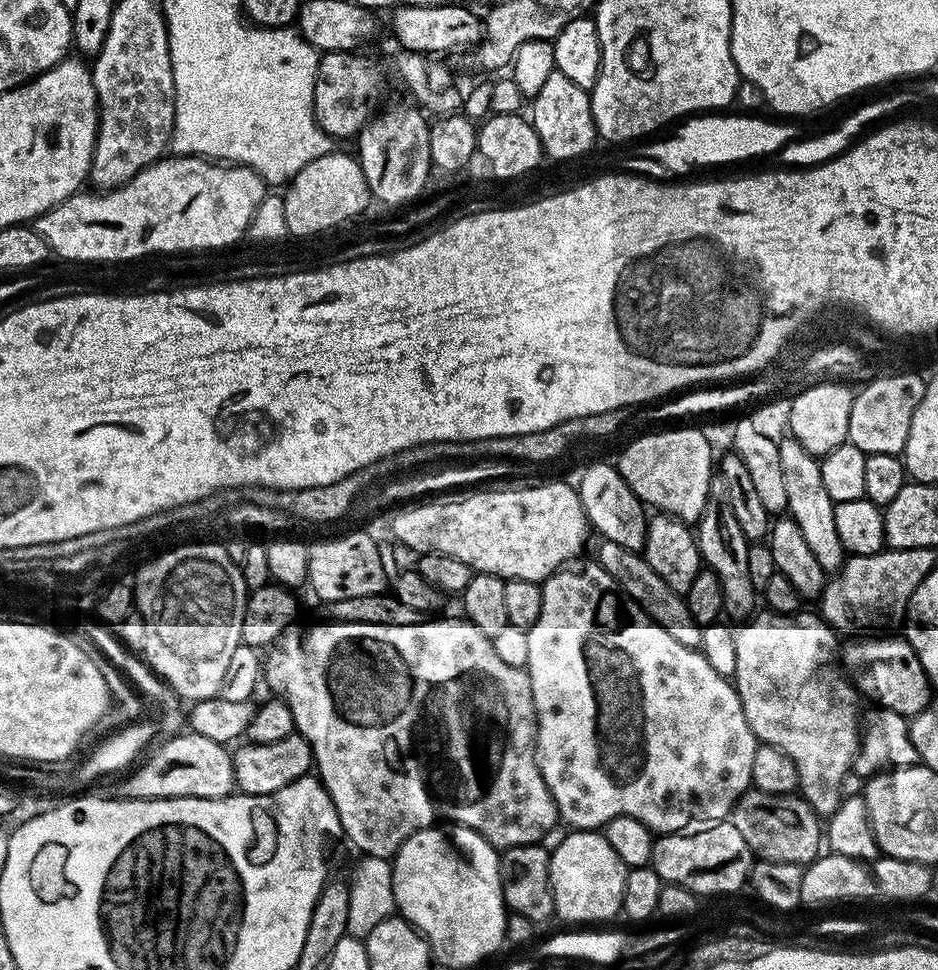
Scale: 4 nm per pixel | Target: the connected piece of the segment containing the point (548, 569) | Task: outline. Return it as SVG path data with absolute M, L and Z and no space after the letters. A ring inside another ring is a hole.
M552 480L549 484L536 484L533 488L504 488L501 492L480 492L484 490L476 490L473 496L464 496L461 500L448 500L452 498L444 498L441 504L432 504L436 502L416 502L411 506L401 507L399 510L393 511L392 516L392 536L404 548L409 548L415 554L423 554L425 552L437 552L438 554L446 554L450 558L458 558L458 562L466 562L466 566L470 566L473 573L485 572L491 576L499 576L504 580L534 580L543 582L557 571L561 566L567 565L569 562L577 559L581 555L580 551L584 548L584 543L590 537L590 525L586 514L580 505L580 493L575 487L572 488L568 484L563 484L560 480Z

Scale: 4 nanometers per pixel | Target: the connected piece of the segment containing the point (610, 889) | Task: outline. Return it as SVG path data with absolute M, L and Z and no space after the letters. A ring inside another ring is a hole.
M572 830L569 831L566 842L558 849L551 851L550 882L554 894L555 915L569 920L572 926L592 926L595 920L612 920L621 915L623 898L626 894L626 882L629 872L627 864L614 854L614 846L606 842L606 838L596 830Z

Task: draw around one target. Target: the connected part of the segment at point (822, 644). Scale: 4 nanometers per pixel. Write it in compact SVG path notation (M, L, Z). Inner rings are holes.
M768 610L765 616L757 615L735 629L734 654L738 658L738 666L734 683L746 722L757 741L778 746L782 754L790 754L794 766L798 766L799 795L817 814L827 818L840 806L844 796L843 775L853 771L856 752L860 748L861 697L851 679L846 678L845 669L838 659L837 633L819 615L811 616L804 611L797 611L791 616L777 616Z

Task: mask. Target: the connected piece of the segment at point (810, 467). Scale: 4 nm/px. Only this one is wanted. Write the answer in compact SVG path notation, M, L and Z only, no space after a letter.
M791 438L779 441L778 458L782 462L782 475L786 481L787 515L802 530L802 538L810 545L814 558L818 558L818 566L822 566L825 574L839 573L844 567L846 553L842 546L842 538L838 538L838 529L834 526L834 510L836 504L826 494L826 485L822 483L820 460Z

